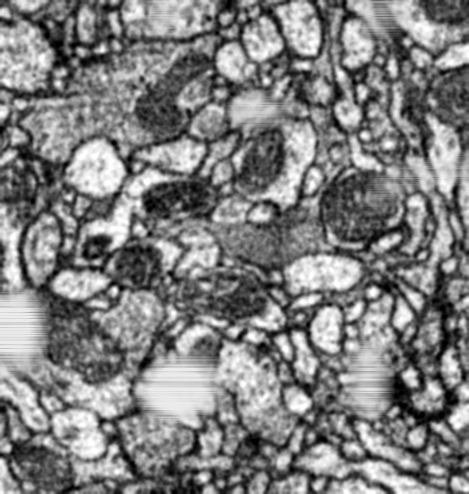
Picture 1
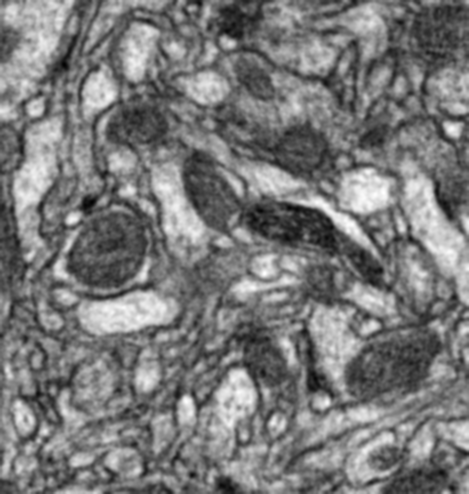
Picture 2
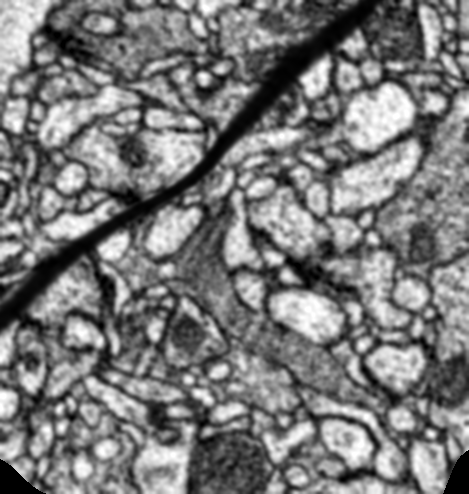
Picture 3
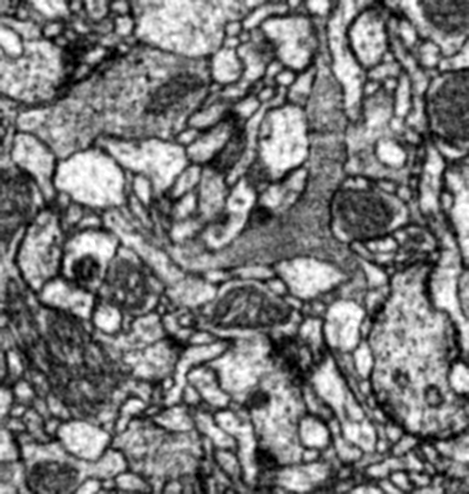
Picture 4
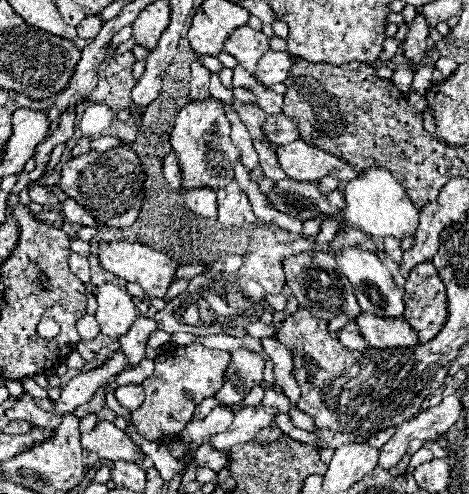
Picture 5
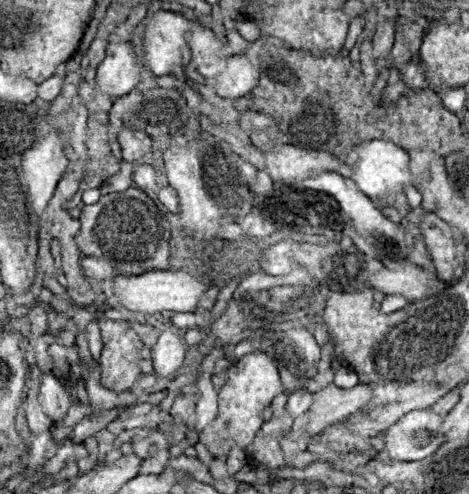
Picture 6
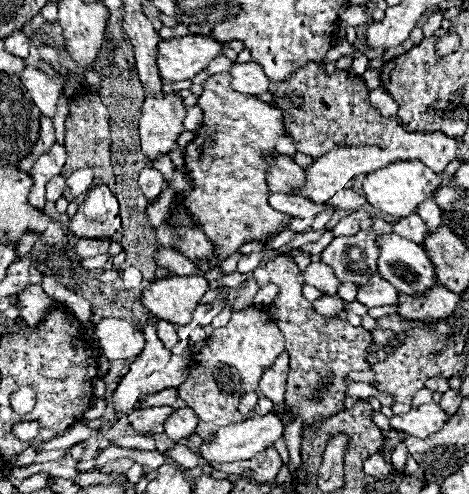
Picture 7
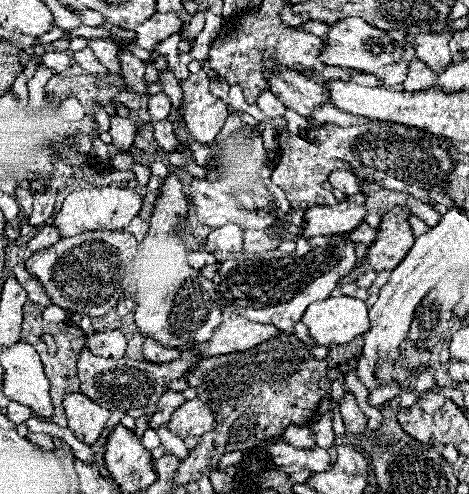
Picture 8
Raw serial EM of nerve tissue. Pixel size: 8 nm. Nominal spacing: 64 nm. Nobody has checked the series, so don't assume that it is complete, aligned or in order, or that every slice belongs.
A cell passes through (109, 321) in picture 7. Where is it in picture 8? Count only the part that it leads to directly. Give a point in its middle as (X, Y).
(124, 129)

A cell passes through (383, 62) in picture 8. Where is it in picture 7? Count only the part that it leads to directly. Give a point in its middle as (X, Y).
(422, 421)

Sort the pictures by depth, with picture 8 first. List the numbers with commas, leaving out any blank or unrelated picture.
8, 2, 6, 1, 5, 4, 3, 7

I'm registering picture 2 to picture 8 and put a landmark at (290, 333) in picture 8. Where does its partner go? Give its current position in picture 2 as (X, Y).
(314, 179)

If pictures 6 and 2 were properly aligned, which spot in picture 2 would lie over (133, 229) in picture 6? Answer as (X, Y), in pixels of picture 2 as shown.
(113, 247)

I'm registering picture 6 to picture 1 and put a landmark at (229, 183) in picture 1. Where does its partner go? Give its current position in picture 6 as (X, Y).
(254, 194)

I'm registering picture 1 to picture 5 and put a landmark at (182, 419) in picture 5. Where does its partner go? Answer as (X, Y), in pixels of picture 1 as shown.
(242, 418)

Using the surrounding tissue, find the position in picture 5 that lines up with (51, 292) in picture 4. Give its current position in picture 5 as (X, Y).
(412, 340)

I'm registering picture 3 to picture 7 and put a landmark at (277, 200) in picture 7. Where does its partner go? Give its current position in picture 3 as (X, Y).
(316, 200)

